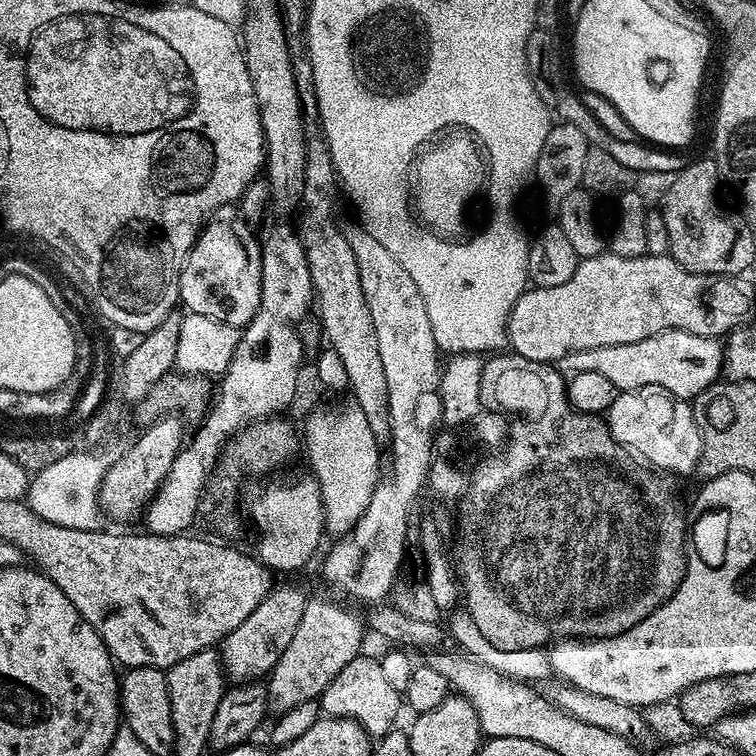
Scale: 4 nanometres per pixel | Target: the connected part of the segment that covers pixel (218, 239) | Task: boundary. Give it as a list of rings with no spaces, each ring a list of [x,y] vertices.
[[[227,204],[214,210],[204,221],[192,249],[188,251],[186,262],[180,275],[179,303],[185,304],[188,312],[198,314],[205,321],[228,324],[231,328],[243,329],[254,318],[262,298],[262,262],[260,242],[257,233],[252,233],[253,225],[244,219],[243,212],[236,204]]]

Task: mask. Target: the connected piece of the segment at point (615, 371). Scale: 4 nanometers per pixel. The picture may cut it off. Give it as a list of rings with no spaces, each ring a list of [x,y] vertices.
[[[682,330],[659,332],[642,342],[622,346],[594,346],[570,352],[562,361],[565,373],[594,370],[602,374],[620,392],[629,392],[642,386],[662,386],[679,400],[693,401],[702,390],[717,383],[722,376],[724,344],[715,336],[699,336]]]

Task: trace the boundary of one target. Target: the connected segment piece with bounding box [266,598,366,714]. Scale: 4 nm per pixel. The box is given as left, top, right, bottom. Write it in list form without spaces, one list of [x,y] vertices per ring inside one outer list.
[[[305,599],[302,618],[298,618],[294,638],[290,638],[290,646],[282,650],[278,662],[266,677],[267,707],[279,714],[298,706],[298,702],[319,701],[326,686],[334,682],[338,670],[342,670],[346,662],[354,662],[354,658],[361,655],[364,632],[365,621],[347,612],[342,605],[332,600]]]

